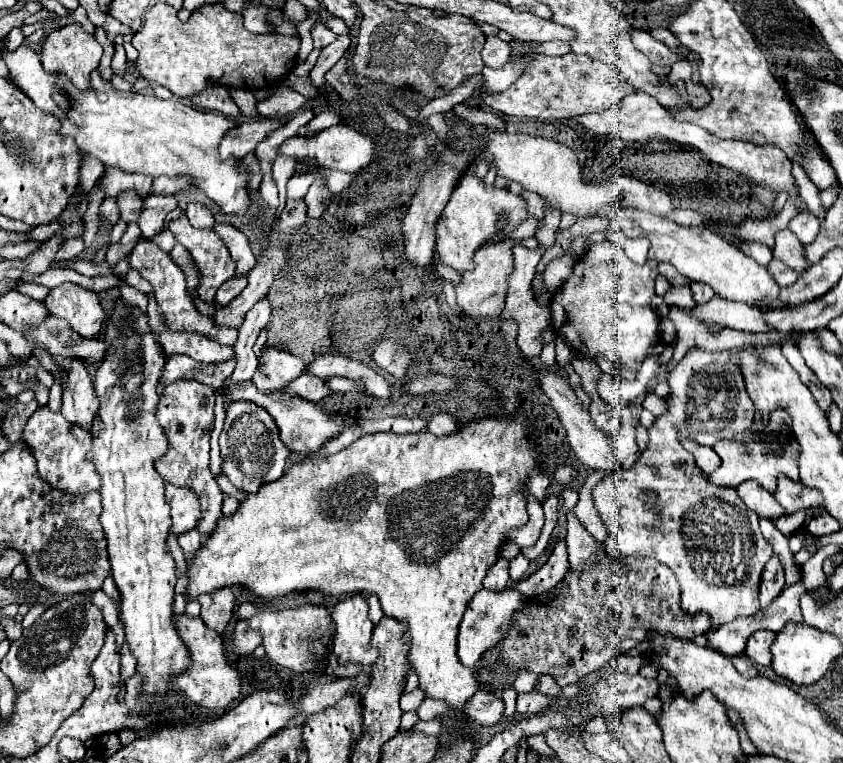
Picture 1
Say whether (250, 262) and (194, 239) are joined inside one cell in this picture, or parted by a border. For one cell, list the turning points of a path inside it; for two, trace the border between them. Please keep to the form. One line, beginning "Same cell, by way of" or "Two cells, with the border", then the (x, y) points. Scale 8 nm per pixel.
Two cells, with the border (214, 229), (218, 233), (218, 236), (222, 237), (224, 244), (228, 247), (231, 259), (234, 261), (235, 264), (235, 271), (237, 275)

